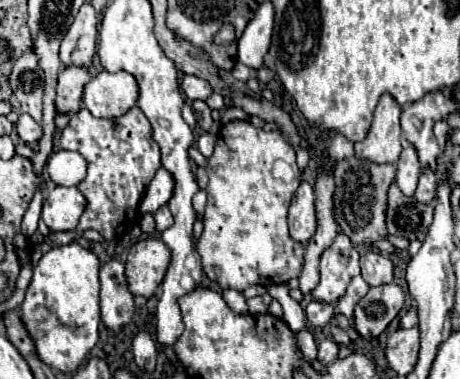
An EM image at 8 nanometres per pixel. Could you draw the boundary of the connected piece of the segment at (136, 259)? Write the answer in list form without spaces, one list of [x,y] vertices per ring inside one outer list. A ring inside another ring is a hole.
[[[140,238],[128,248],[126,258],[126,282],[134,296],[150,298],[160,286],[166,268],[170,264],[170,250],[156,238]]]

